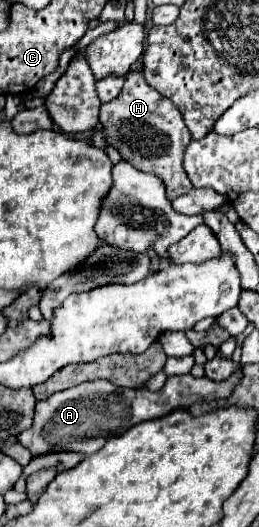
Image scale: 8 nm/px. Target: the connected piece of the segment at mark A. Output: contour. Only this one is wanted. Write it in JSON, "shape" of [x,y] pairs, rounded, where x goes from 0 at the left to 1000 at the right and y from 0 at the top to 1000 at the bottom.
{"shape":[[[923,704],[892,712],[892,719],[830,727],[799,715],[753,719],[745,712],[691,712],[653,715],[614,742],[568,742],[568,738],[483,738],[452,734],[413,719],[367,719],[344,727],[290,731],[274,738],[205,746],[197,757],[151,761],[135,769],[135,791],[127,806],[66,825],[66,837],[120,856],[127,867],[212,860],[212,856],[297,856],[320,863],[375,860],[413,833],[475,825],[514,806],[645,787],[676,772],[737,772],[745,765],[776,761],[822,761],[846,753],[876,753],[907,727],[923,723]]]}

